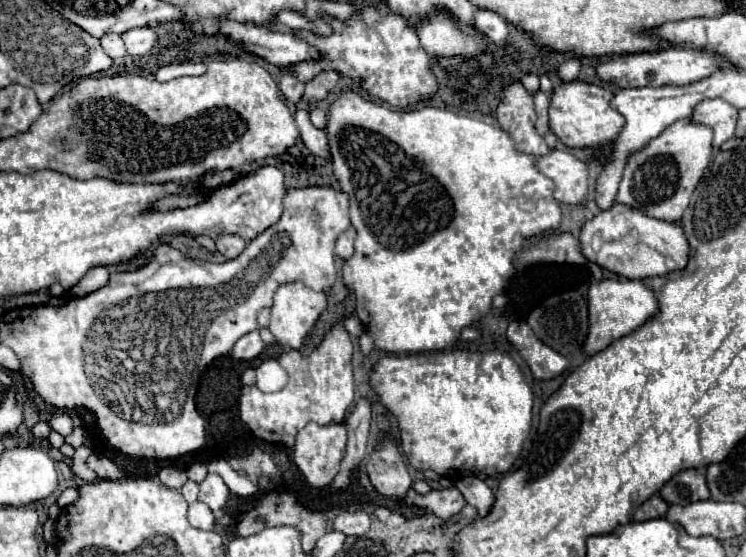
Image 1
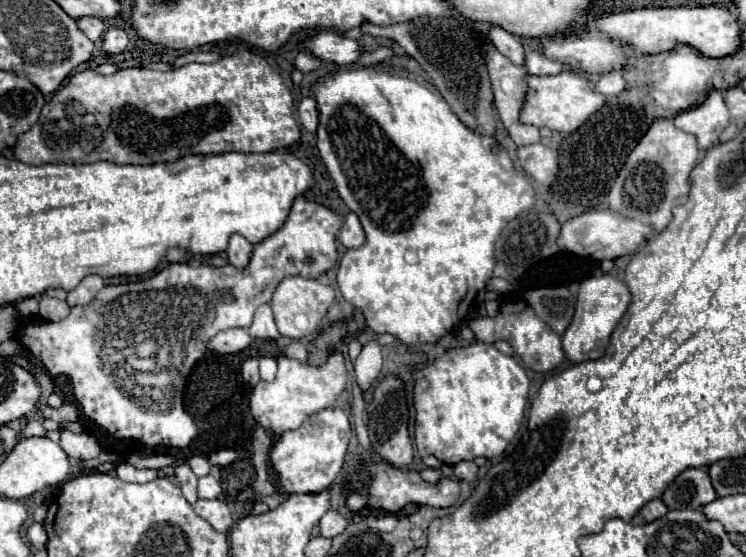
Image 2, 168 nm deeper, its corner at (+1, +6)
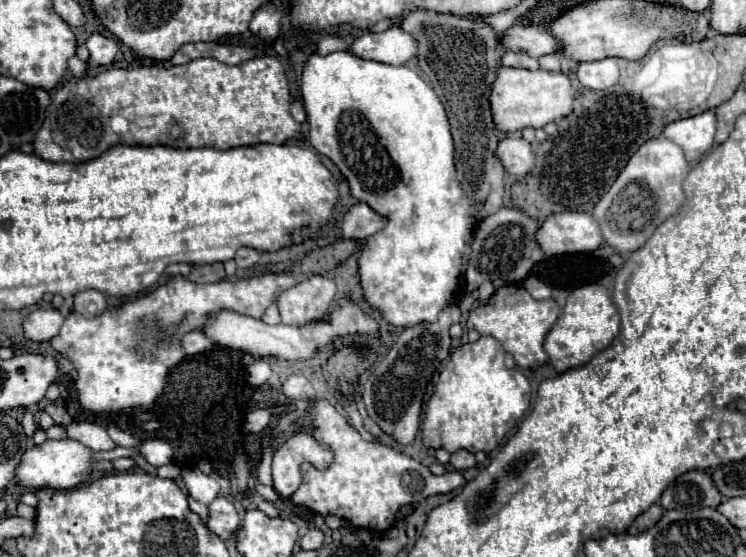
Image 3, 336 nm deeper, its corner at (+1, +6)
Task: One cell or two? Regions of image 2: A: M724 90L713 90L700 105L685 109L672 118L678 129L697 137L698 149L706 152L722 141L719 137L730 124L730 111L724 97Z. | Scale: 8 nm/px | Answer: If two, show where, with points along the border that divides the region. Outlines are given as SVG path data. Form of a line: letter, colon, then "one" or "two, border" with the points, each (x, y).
A: one

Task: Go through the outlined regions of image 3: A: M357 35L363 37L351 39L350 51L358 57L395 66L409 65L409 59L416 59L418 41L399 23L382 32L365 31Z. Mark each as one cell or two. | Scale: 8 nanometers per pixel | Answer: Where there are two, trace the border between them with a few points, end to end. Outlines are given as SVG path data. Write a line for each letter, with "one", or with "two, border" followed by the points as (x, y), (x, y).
A: one

